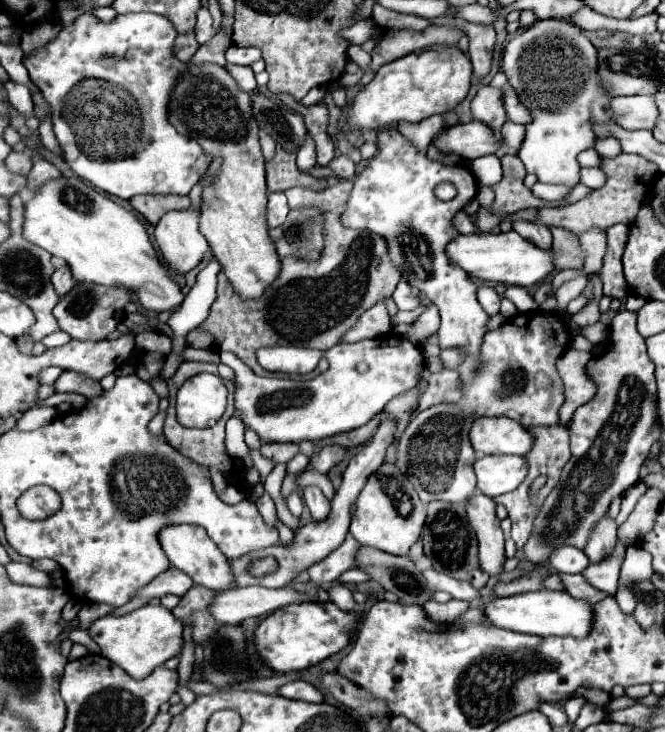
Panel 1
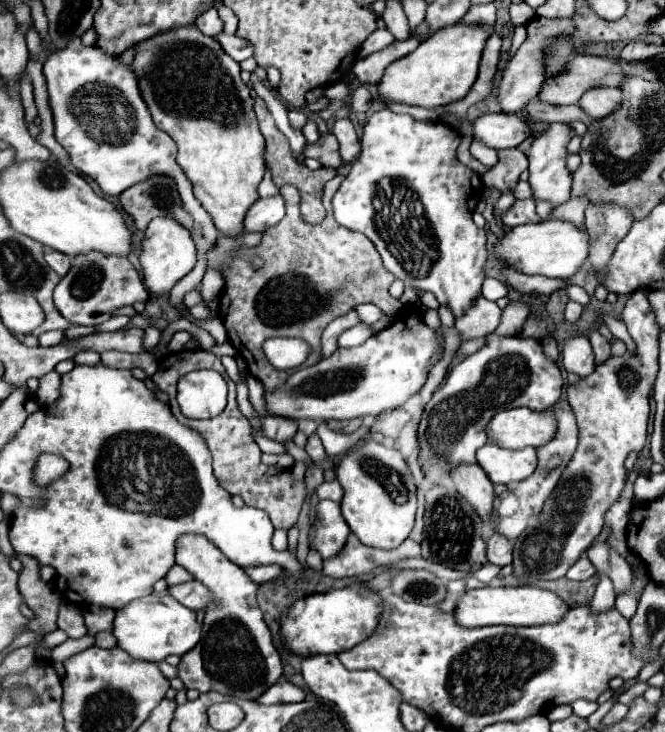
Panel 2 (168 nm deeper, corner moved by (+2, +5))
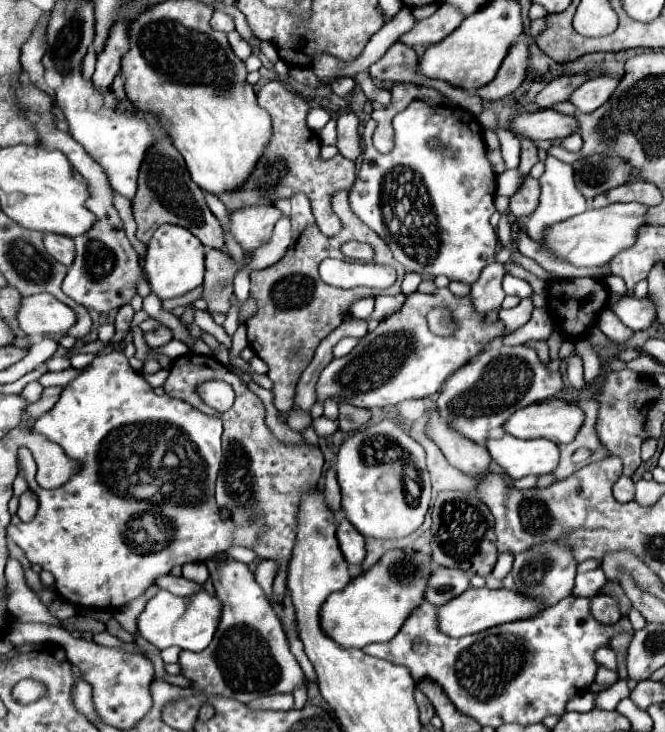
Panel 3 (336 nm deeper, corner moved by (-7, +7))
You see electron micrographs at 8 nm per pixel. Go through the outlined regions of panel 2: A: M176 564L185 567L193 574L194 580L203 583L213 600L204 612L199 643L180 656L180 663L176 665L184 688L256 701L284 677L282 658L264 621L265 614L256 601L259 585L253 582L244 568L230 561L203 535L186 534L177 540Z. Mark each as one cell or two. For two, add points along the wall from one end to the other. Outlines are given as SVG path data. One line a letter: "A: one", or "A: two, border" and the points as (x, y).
A: one

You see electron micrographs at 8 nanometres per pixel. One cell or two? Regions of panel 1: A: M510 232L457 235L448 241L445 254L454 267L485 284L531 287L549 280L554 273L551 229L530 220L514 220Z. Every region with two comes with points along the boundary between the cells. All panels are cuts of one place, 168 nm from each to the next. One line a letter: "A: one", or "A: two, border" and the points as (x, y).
A: two, border (512, 230), (537, 247), (551, 251)

